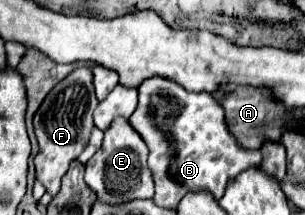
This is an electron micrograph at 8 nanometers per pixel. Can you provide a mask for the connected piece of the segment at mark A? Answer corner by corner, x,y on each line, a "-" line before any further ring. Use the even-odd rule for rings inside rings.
235,87
227,89
219,103
223,105
225,123
229,131
237,137
237,143
247,145
247,149
259,149
265,141
275,141
285,131
283,113
287,113
287,109
283,105
277,105
267,93
259,93
257,89
247,89
247,87

